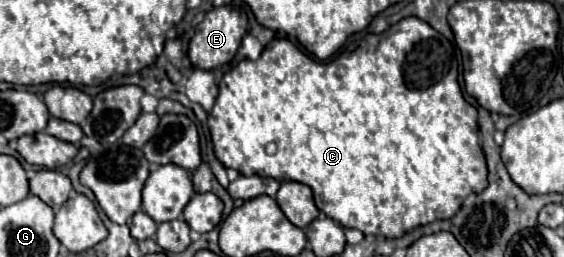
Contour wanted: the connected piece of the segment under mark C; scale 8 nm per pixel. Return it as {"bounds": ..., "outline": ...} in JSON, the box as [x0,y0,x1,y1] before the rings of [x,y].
{"bounds":[209,16,487,238],"outline":[[[407,16],[393,24],[387,32],[377,34],[373,38],[365,38],[353,52],[341,52],[339,56],[331,58],[329,62],[313,60],[311,56],[303,54],[297,46],[289,40],[273,40],[265,46],[257,60],[241,60],[235,68],[231,68],[221,84],[219,96],[215,100],[213,110],[209,112],[209,130],[215,148],[215,156],[227,166],[239,170],[245,176],[271,176],[279,182],[295,180],[303,182],[313,190],[315,204],[321,212],[325,212],[331,220],[341,224],[343,228],[357,228],[363,234],[381,234],[385,238],[401,238],[405,232],[413,230],[415,226],[431,224],[435,220],[453,218],[453,214],[461,208],[461,202],[471,192],[481,192],[487,186],[487,164],[485,154],[479,146],[479,128],[477,128],[477,110],[465,100],[463,92],[457,82],[457,58],[455,50],[449,40],[445,40],[437,30],[433,30],[427,22],[421,22],[415,16]]]}

